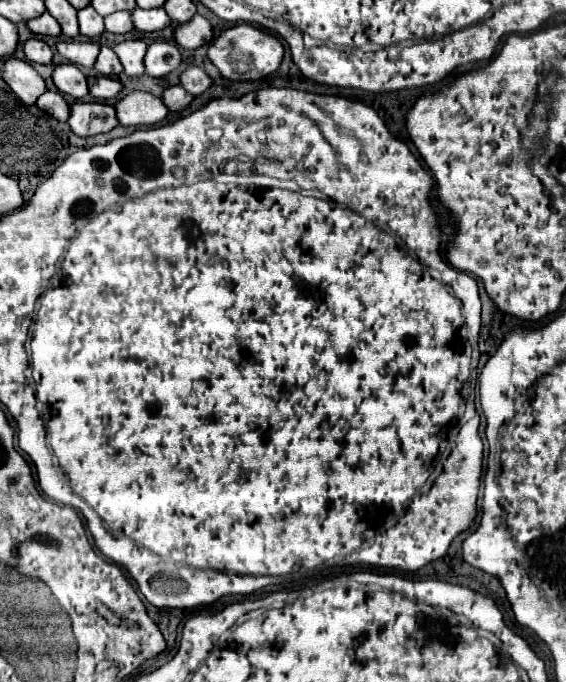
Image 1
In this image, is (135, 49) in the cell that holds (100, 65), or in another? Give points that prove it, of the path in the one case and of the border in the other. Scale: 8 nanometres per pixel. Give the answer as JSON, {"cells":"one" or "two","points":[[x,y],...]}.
{"cells":"two","points":[[112,47],[112,49],[115,51],[115,54],[117,54],[118,59],[121,61],[123,73]]}

